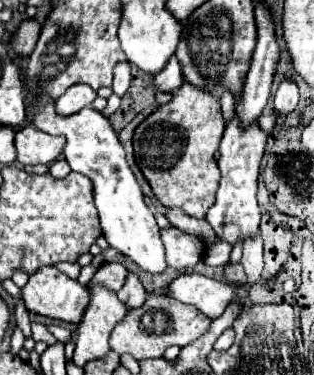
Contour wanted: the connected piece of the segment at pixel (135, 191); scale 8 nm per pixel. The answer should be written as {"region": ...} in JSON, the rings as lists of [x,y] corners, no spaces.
{"region":[[[47,95],[35,97],[31,109],[35,111],[31,125],[51,135],[63,135],[67,139],[63,153],[71,165],[71,171],[83,173],[93,181],[95,207],[99,211],[103,235],[109,245],[127,255],[139,269],[149,273],[163,273],[167,269],[167,261],[165,247],[159,237],[159,225],[143,201],[141,187],[137,185],[137,179],[125,159],[125,149],[119,143],[109,119],[105,119],[93,107],[85,107],[79,113],[61,117],[55,113],[55,105]]]}

